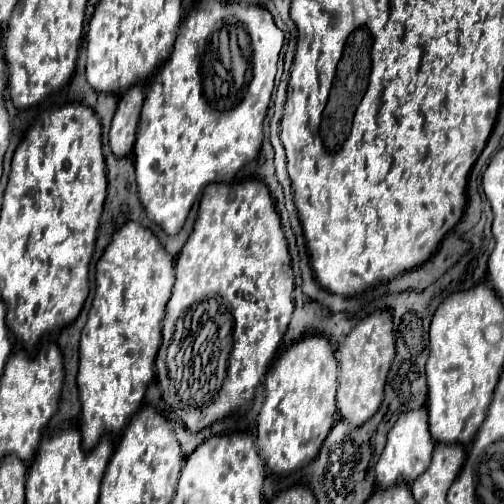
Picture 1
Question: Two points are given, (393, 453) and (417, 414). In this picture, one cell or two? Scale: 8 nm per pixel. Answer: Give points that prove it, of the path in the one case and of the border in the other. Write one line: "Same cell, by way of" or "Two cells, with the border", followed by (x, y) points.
Same cell, by way of (389, 448)

